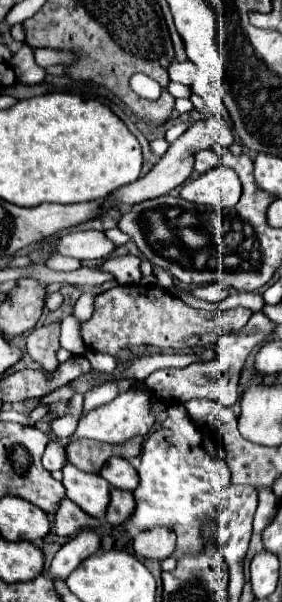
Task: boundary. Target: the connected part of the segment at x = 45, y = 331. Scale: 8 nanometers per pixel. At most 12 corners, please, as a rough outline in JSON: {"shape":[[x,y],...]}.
{"shape":[[58,325],[28,335],[26,351],[46,371],[58,365]]}

